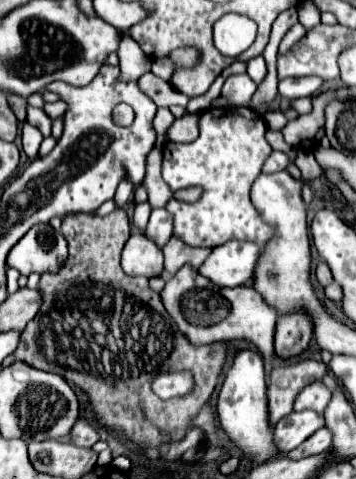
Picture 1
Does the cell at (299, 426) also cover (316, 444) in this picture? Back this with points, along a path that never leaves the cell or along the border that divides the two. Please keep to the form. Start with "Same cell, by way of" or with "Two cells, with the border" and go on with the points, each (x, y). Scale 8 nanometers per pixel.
Two cells, with the border (286, 455), (287, 452), (298, 448), (309, 436), (325, 427)

